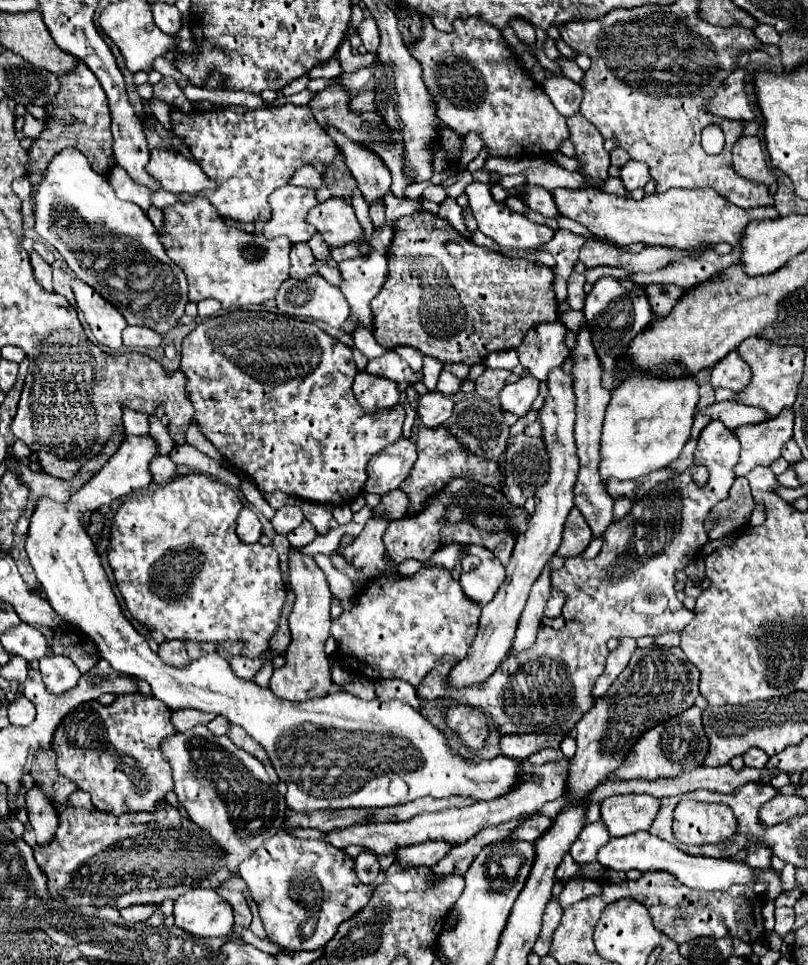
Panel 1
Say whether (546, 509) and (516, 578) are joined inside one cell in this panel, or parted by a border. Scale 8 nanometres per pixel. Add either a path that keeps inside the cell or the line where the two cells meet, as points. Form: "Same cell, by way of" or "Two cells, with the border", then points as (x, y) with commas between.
Same cell, by way of (529, 544)

